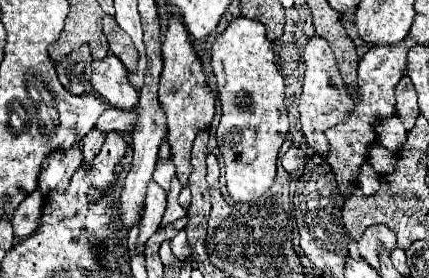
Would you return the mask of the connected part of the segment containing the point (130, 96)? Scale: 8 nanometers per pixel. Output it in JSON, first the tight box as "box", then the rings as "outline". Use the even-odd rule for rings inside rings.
{"box":[91,54,139,110],"outline":[[[109,54],[103,60],[95,60],[91,74],[91,84],[95,92],[99,92],[111,108],[133,110],[139,102],[139,92],[129,84],[127,68],[123,62]]]}

